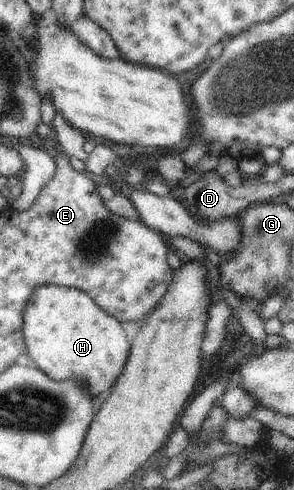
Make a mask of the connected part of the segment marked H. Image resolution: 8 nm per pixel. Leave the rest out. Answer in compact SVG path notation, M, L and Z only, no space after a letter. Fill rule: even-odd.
M45 284L34 289L28 303L22 309L22 338L26 347L29 365L43 370L51 379L61 381L81 378L97 397L111 387L111 383L122 374L130 353L131 342L121 328L120 321L107 315L96 303L79 288Z

